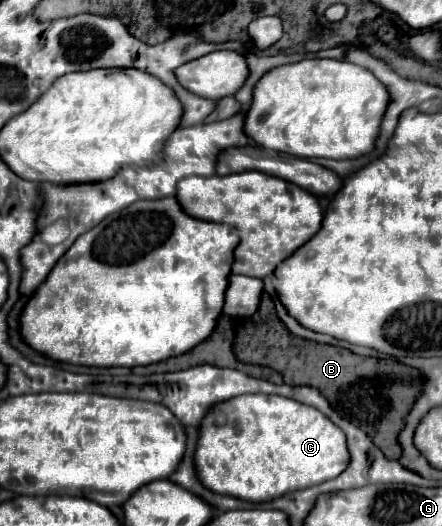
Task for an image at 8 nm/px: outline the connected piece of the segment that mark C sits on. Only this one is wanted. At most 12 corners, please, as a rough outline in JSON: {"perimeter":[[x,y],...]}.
{"perimeter":[[214,406],[200,482],[246,502],[340,476],[346,434],[314,406]]}

